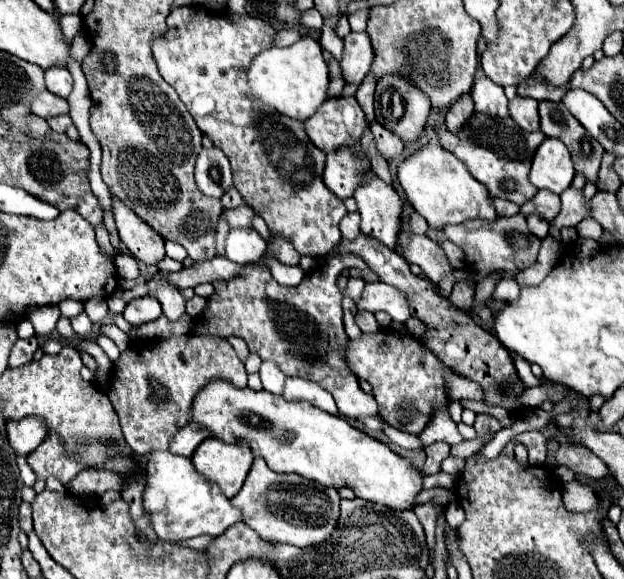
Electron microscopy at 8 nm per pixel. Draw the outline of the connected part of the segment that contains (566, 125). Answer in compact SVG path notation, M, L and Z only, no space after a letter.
M539 102L539 116L541 132L549 138L561 140L569 148L575 172L581 172L587 176L587 180L597 182L601 156L605 152L601 144L589 136L589 132L563 102Z

